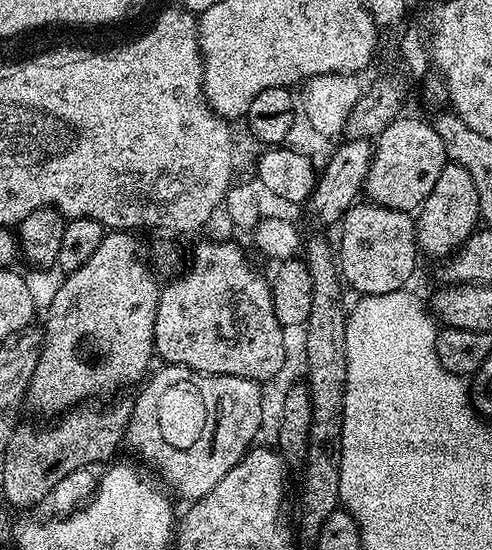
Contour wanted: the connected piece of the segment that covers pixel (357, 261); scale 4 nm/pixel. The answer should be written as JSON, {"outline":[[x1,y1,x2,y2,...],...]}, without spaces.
{"outline":[[357,202,352,209,344,215,338,225,340,231,340,248,338,244,338,267,343,283,352,288,360,296,373,296,374,294,390,294,399,292,404,284,416,272,416,256,418,245,416,243,416,222,407,212,390,210,381,204,371,202]]}

